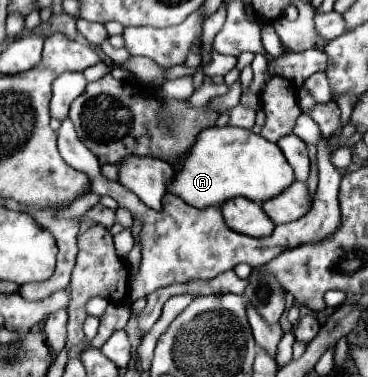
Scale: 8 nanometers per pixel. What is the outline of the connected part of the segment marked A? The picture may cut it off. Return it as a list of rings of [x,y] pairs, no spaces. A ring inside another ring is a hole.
[[[206,128],[202,130],[194,146],[186,152],[182,160],[182,168],[174,172],[174,180],[170,180],[170,194],[180,196],[186,204],[196,208],[220,206],[224,200],[244,196],[254,202],[264,202],[282,190],[286,190],[294,182],[292,168],[288,166],[282,150],[244,128]]]

